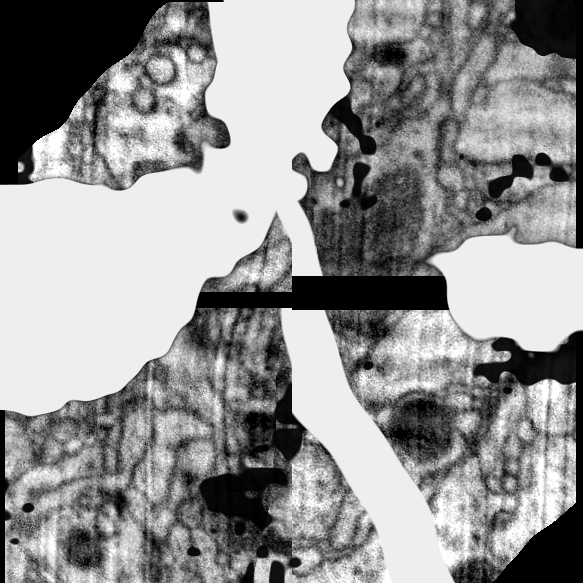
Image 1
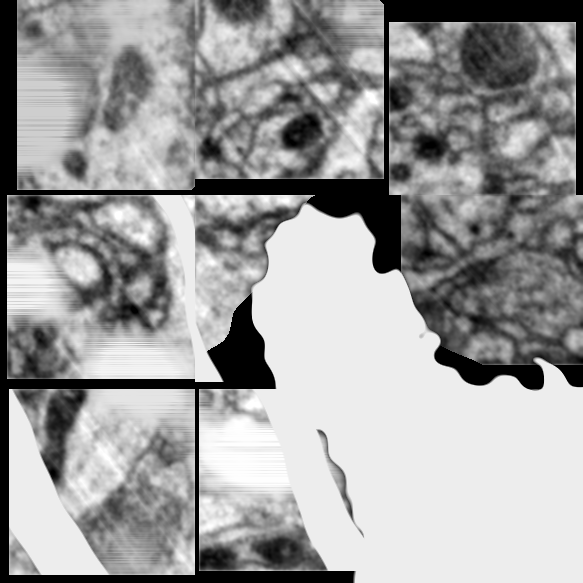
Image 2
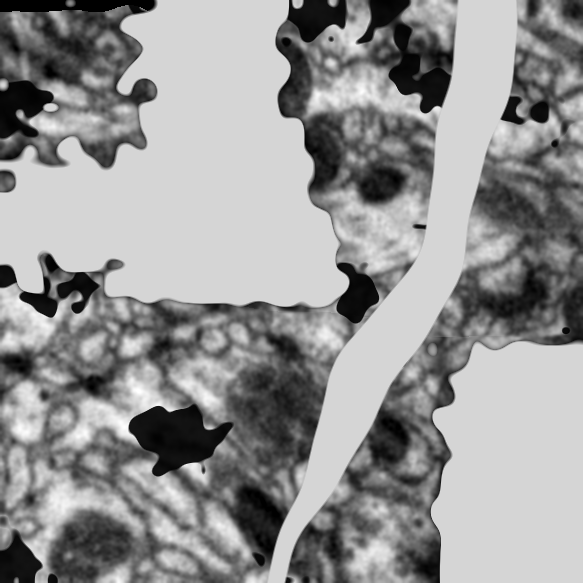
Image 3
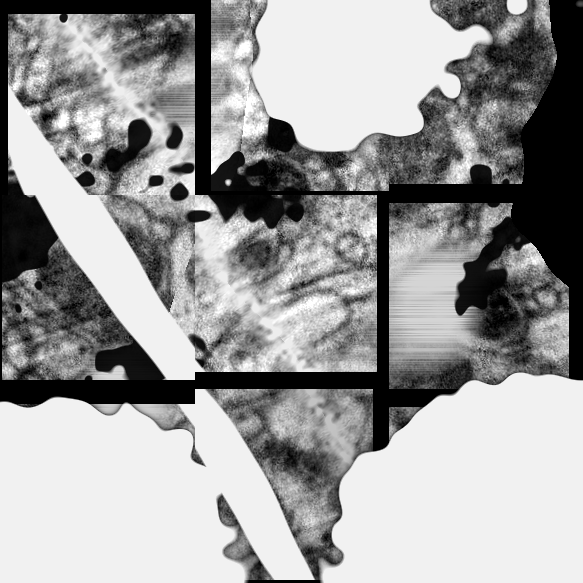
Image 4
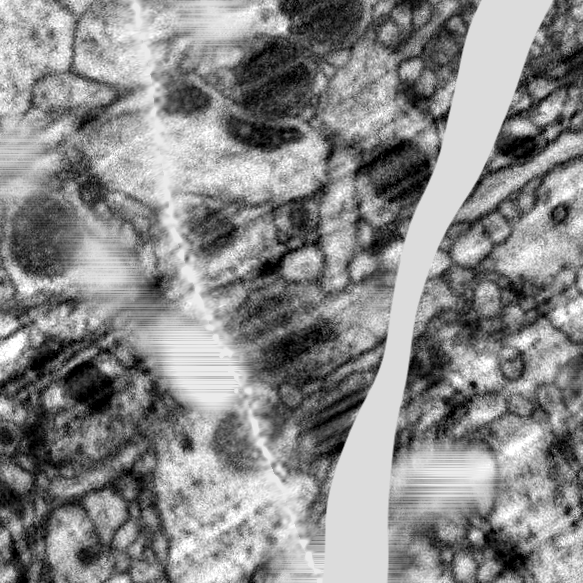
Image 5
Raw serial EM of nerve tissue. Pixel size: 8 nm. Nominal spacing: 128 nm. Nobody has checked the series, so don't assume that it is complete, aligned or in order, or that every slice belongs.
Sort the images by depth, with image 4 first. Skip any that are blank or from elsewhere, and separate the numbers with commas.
4, 3, 5, 2, 1

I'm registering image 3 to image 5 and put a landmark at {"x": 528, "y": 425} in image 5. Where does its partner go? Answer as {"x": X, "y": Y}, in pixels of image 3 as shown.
{"x": 49, "y": 478}

